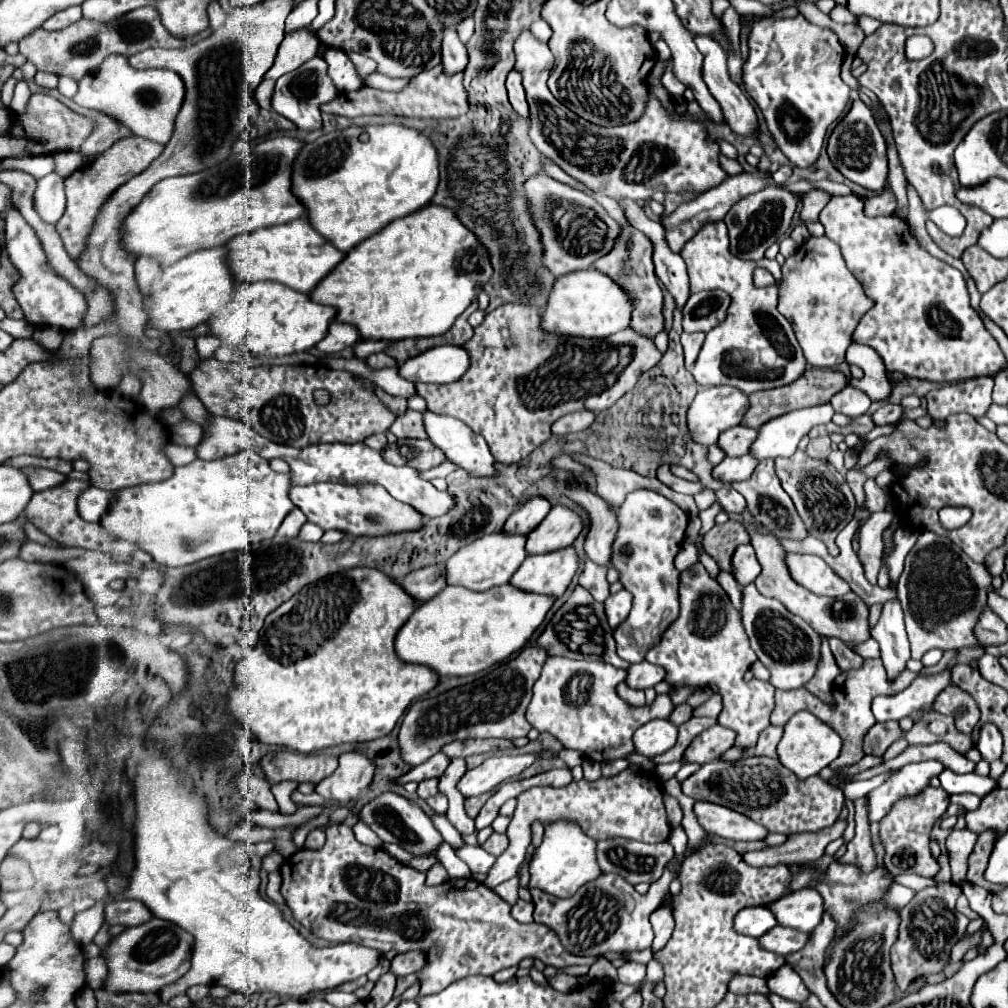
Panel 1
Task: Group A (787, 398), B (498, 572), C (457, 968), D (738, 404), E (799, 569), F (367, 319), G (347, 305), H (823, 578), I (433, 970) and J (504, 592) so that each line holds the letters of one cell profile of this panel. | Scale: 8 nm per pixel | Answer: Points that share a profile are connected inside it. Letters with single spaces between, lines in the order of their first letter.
A
B
C I
D
E H
F G
J

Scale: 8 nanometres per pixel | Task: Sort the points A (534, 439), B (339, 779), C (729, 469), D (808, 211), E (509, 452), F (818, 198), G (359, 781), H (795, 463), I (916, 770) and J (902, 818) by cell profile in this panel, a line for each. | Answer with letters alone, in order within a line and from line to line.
A E
B G
C
D F
H
I
J

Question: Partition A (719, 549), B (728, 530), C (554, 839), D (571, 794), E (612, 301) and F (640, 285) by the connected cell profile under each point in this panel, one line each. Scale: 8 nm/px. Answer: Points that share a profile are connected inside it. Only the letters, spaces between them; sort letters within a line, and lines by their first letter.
A B
C
D
E
F

